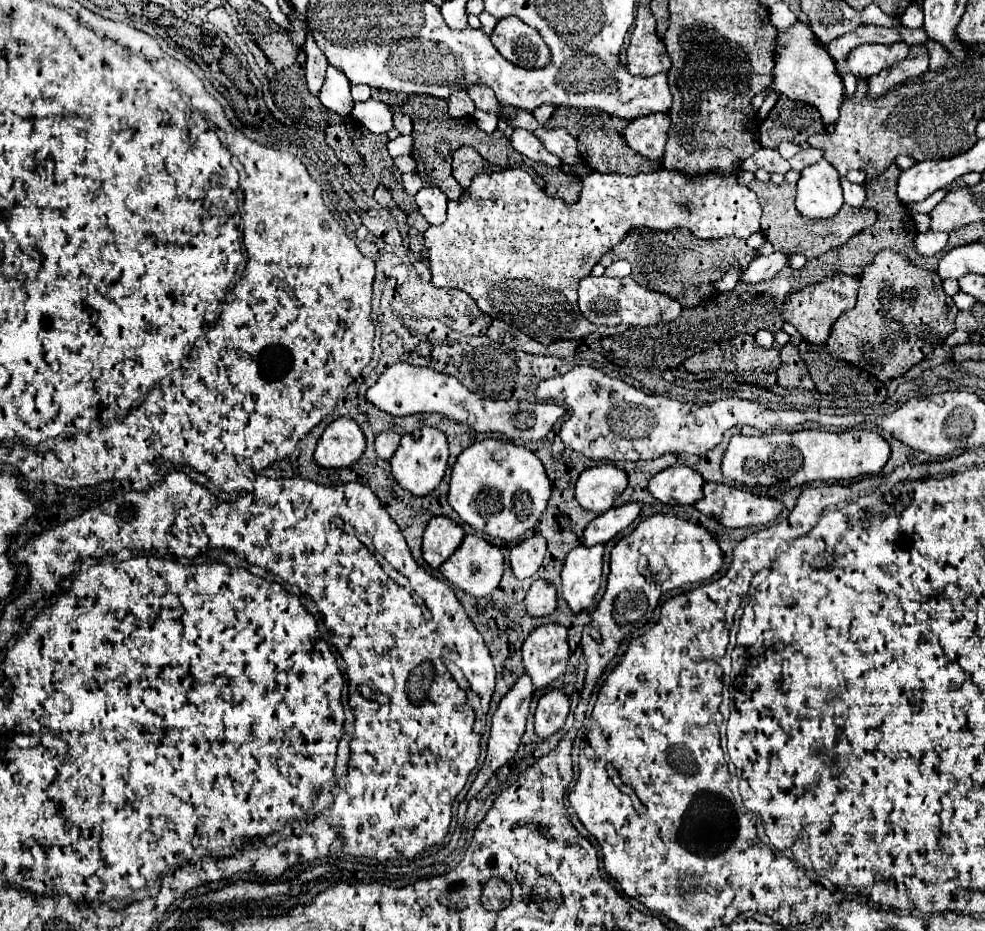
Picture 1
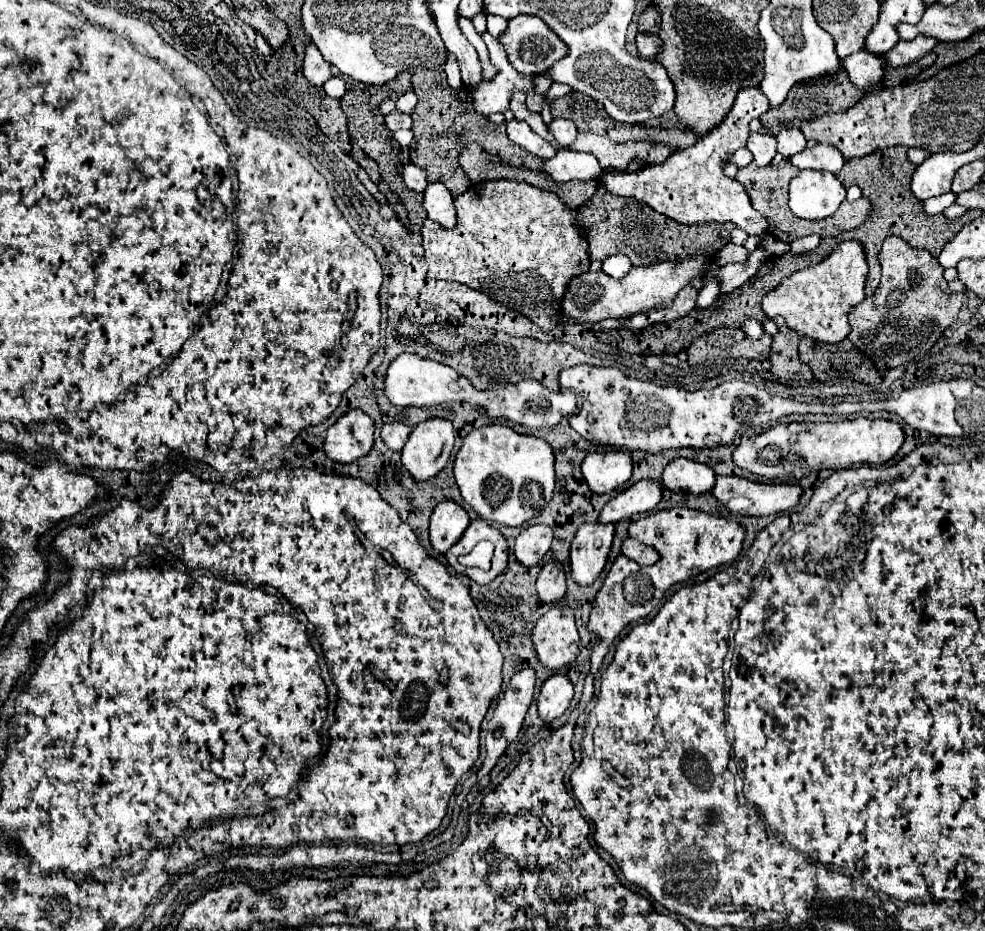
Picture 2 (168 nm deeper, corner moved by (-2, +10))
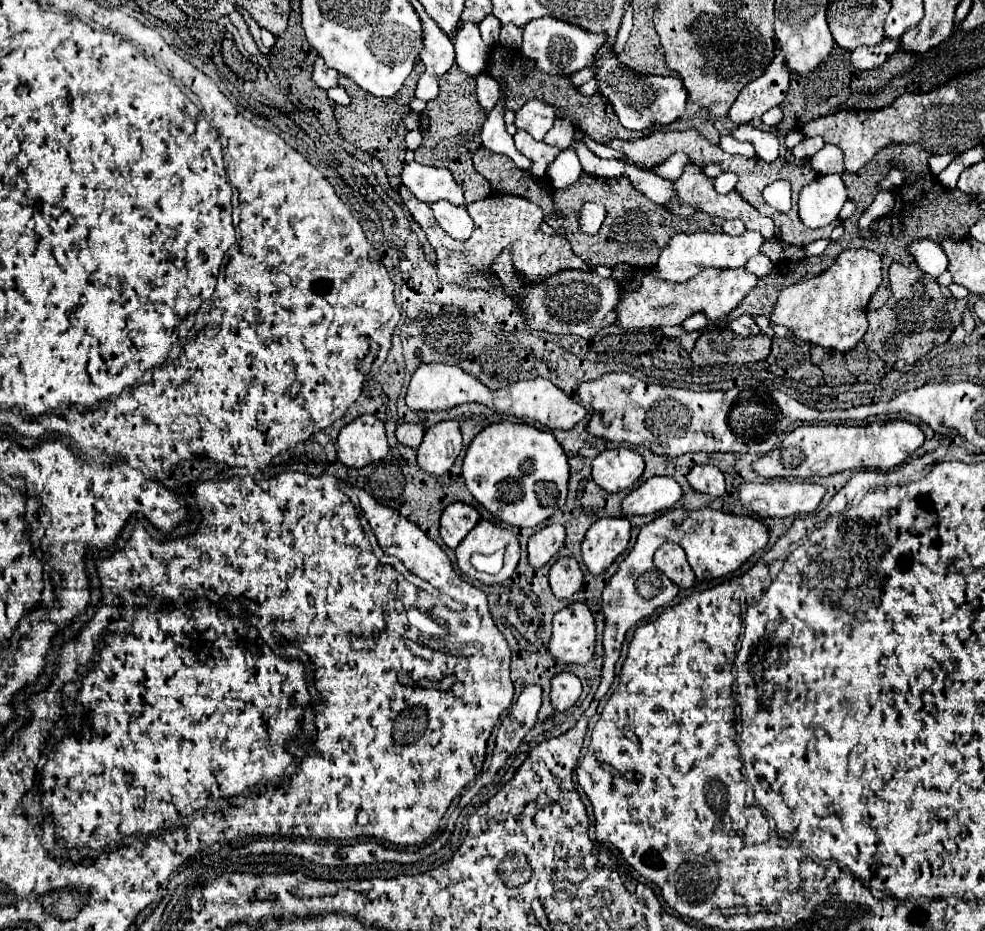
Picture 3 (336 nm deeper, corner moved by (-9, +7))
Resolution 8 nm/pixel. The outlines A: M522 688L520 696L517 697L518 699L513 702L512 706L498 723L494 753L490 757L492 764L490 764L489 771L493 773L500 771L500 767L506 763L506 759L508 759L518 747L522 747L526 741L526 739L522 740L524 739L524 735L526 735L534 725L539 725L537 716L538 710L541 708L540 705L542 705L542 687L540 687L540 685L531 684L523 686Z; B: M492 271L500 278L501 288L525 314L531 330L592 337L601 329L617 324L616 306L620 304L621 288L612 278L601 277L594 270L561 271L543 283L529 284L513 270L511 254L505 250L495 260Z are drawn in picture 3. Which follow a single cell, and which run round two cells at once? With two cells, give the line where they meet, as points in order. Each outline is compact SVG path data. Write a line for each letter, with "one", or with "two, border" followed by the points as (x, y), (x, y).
A: one
B: one

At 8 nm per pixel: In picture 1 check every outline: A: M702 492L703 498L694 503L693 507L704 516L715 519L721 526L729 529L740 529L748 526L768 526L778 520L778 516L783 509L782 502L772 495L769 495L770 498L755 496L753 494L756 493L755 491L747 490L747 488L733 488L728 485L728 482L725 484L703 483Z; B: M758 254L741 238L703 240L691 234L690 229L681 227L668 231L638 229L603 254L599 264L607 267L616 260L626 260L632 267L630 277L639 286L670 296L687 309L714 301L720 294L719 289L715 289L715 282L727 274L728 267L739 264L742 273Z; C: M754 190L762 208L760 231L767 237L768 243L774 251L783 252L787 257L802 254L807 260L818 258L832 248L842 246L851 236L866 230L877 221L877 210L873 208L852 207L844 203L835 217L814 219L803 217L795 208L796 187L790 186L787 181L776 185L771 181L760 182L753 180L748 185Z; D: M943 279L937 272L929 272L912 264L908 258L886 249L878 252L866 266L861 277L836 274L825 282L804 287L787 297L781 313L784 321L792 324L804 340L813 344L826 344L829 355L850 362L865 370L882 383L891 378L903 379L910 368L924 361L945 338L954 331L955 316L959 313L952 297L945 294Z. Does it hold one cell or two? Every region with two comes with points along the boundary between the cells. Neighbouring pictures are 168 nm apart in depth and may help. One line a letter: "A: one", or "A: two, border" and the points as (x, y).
A: one
B: one
C: one
D: two, border (858, 277), (854, 305), (844, 311), (833, 322), (825, 342)

